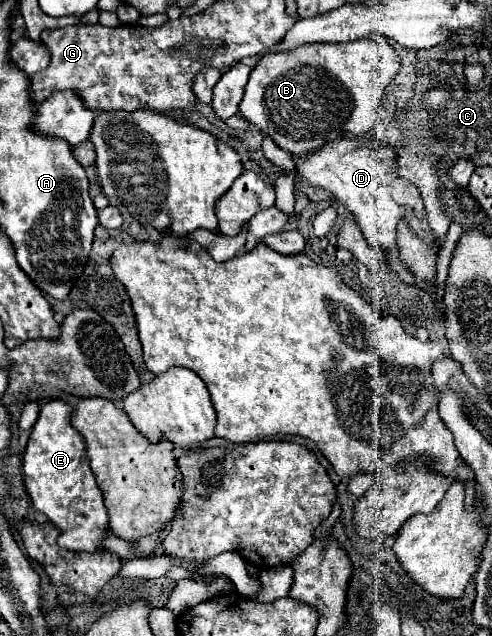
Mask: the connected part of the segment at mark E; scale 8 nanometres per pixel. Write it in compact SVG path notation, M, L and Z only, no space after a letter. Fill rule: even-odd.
M61 399L41 407L23 455L23 483L33 507L61 529L59 547L77 553L101 551L103 535L109 531L107 509L103 509L103 497L87 461L85 439L71 425L71 413L73 405Z

